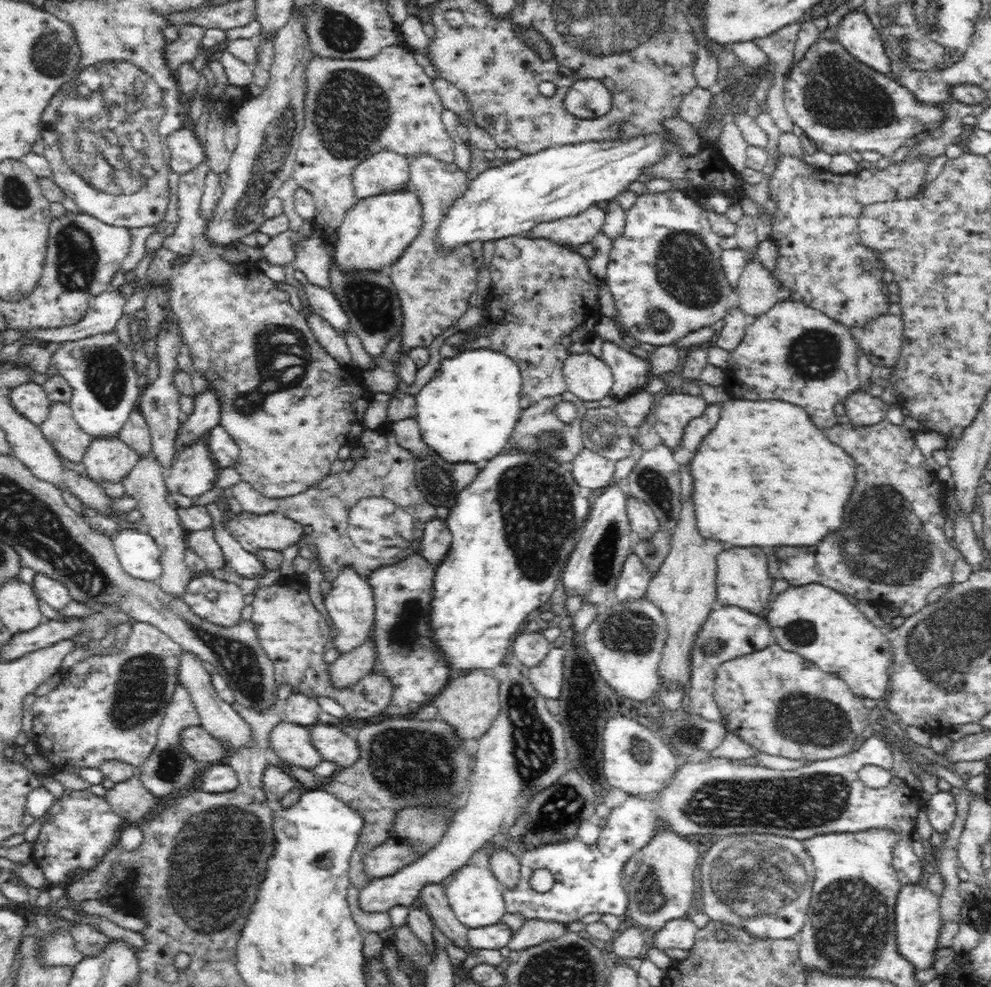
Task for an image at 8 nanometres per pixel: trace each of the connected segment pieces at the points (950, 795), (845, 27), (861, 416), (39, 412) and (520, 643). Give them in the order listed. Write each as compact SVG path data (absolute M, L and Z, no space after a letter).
M953 790L938 791L924 798L924 810L936 832L945 833L950 830L956 817L956 801Z
M864 12L846 14L837 26L834 37L860 62L882 73L889 74L890 59L878 32Z
M870 387L859 389L848 396L846 404L846 416L850 422L860 425L875 425L882 421L887 411L887 404L880 397L872 396Z
M25 382L16 385L9 392L9 401L24 418L39 425L48 416L51 400L37 383Z
M523 631L512 641L514 655L528 667L539 663L548 654L551 646L546 636L540 632Z

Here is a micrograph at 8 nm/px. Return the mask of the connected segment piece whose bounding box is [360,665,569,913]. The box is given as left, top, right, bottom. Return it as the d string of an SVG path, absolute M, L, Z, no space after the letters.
M506 665L506 668L508 677L500 684L499 718L478 738L478 751L473 756L474 772L471 771L470 784L474 788L466 790L463 801L431 852L392 876L370 880L360 890L362 909L370 913L388 913L396 906L410 906L424 886L443 883L454 871L468 864L474 852L489 847L493 836L512 828L520 816L528 814L528 804L534 796L554 786L569 771L560 718L556 722L556 716L546 708L546 698L540 696L520 669L513 665Z

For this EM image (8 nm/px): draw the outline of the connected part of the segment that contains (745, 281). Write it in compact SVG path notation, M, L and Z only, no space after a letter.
M755 250L752 257L745 257L746 262L737 284L739 308L747 315L757 317L779 301L778 289L771 271L760 262Z

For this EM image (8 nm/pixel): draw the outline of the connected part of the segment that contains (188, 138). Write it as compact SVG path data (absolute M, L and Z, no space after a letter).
M186 127L172 131L166 139L166 145L171 154L166 162L174 174L186 174L204 160L203 147L194 131Z

